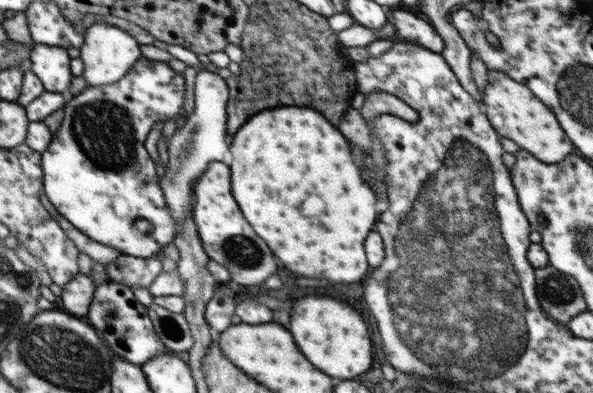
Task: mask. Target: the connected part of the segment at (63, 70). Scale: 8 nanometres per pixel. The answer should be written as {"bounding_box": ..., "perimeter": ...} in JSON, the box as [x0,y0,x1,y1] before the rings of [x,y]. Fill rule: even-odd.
{"bounding_box":[27,44,73,93],"perimeter":[[[35,44],[27,66],[39,77],[44,91],[63,93],[70,89],[73,75],[70,57],[65,48]]]}

